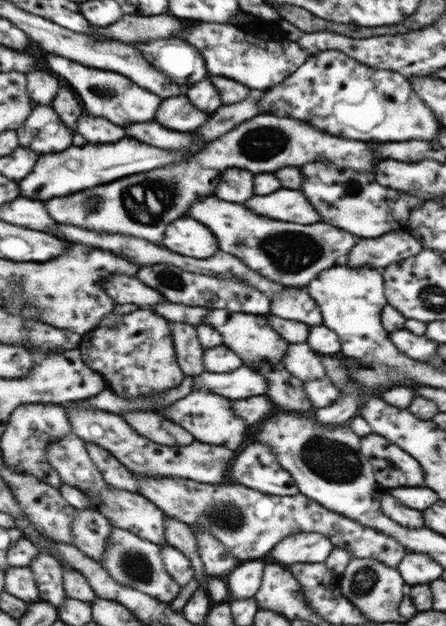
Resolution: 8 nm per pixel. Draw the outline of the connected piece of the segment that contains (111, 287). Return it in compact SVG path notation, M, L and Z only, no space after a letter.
M119 274L110 276L109 282L105 280L102 285L105 292L108 292L116 304L120 305L134 304L139 305L141 308L146 308L165 300L157 290L141 284L133 276L119 276Z

